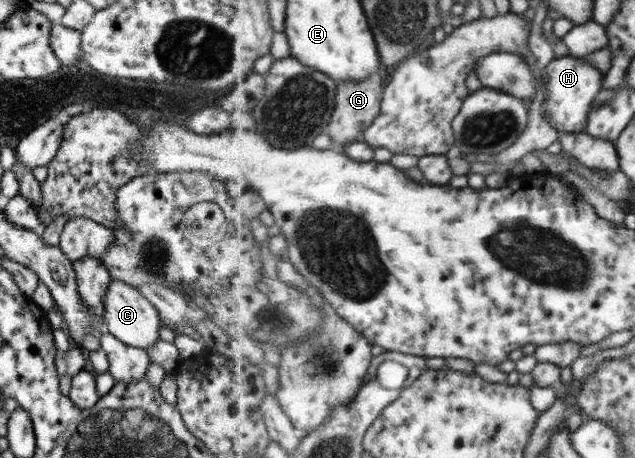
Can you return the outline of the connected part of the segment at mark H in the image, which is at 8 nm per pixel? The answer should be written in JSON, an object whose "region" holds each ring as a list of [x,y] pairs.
{"region":[[[571,54],[553,58],[543,72],[548,77],[546,100],[542,103],[544,117],[560,132],[586,130],[592,107],[595,104],[603,104],[602,99],[609,91],[604,87],[606,75],[581,57],[573,57]]]}

